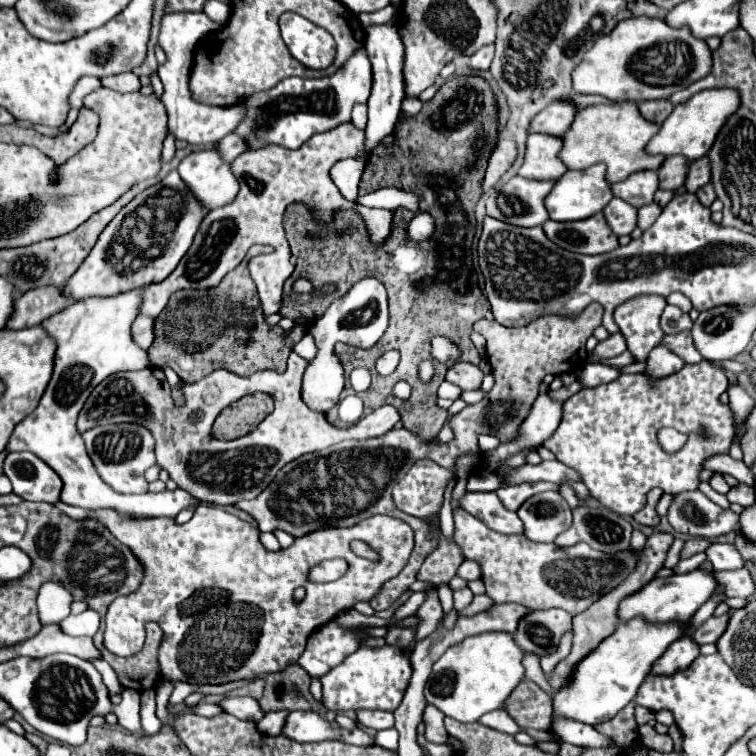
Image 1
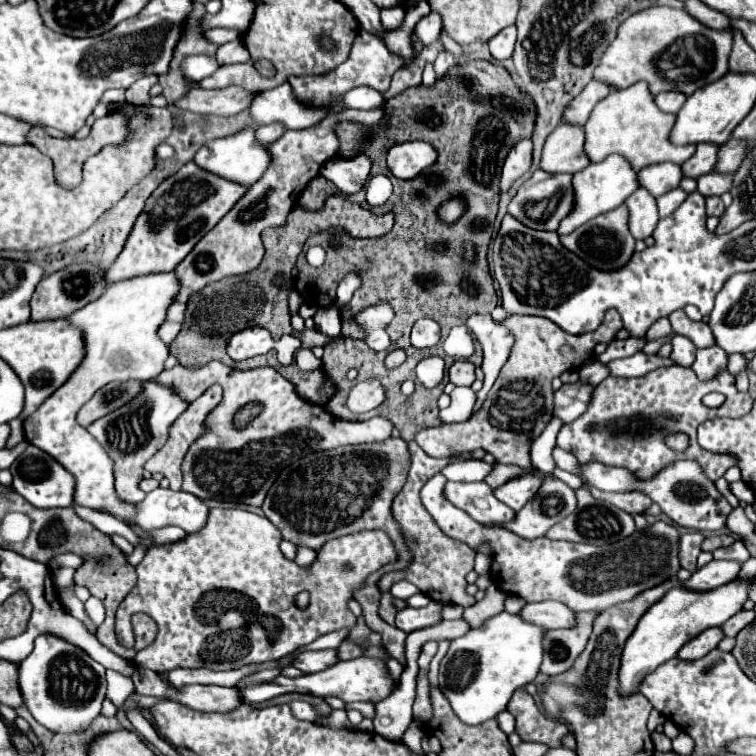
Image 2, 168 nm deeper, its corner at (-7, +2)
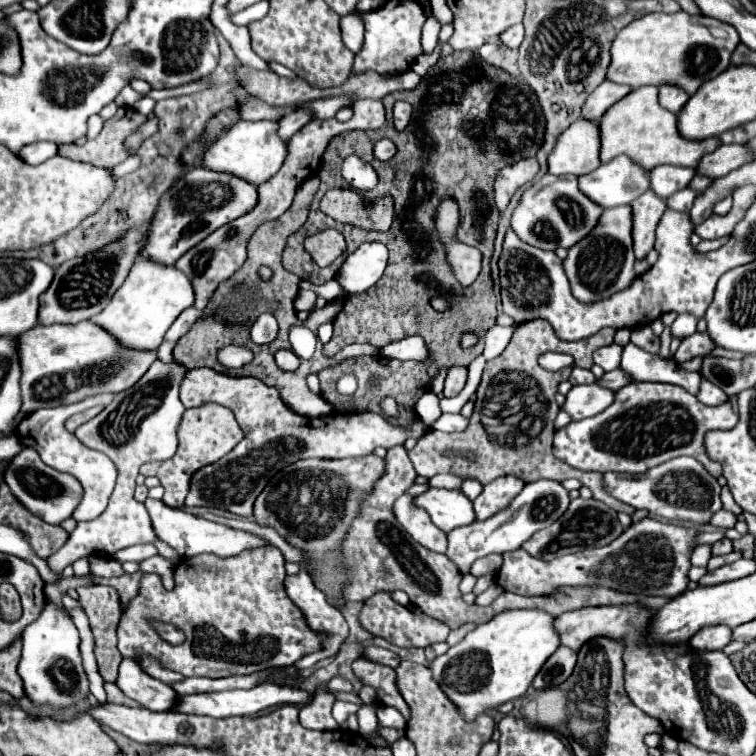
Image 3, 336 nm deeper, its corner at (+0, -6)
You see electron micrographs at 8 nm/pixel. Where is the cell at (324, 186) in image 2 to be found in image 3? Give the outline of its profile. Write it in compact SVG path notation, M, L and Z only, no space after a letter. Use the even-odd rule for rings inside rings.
M452 52L446 58L440 58L436 66L432 66L418 88L406 90L406 92L392 92L384 96L386 104L386 124L380 130L356 130L340 134L330 142L322 156L322 164L318 170L318 176L322 180L320 190L312 202L310 216L306 226L302 226L296 234L288 238L288 244L282 254L282 266L290 272L300 272L300 256L304 254L304 238L310 234L318 234L326 228L336 228L346 236L348 248L356 250L360 244L368 240L378 240L388 246L390 258L388 268L382 276L382 280L372 286L366 292L364 298L346 296L344 310L334 320L334 336L328 344L324 344L324 354L334 356L344 346L354 342L366 342L372 346L386 346L390 342L402 340L402 338L388 338L378 340L376 336L376 318L356 318L356 308L366 302L374 302L370 310L378 310L378 318L390 318L390 326L396 326L396 330L406 330L406 334L418 334L424 336L424 342L430 346L430 358L432 362L400 362L400 360L388 360L388 358L372 358L362 356L354 360L340 362L334 368L326 368L318 374L320 386L324 392L324 398L336 406L340 402L350 400L348 396L342 396L336 392L336 382L344 374L354 374L358 380L358 390L352 394L356 406L352 410L374 410L382 414L380 402L384 396L392 396L398 402L398 424L410 424L414 416L414 404L416 400L430 390L432 378L436 376L440 366L468 366L478 354L484 350L484 334L496 324L496 296L494 296L494 282L490 276L490 258L494 252L494 240L498 230L498 210L494 204L494 178L496 174L516 160L532 158L536 156L538 148L544 144L544 132L546 132L546 118L542 114L542 108L538 104L538 98L534 90L520 78L508 74L502 68L486 64L478 52ZM396 100L412 102L414 114L412 122L404 132L396 132L392 124L392 106ZM390 138L398 146L398 154L390 162L378 162L372 156L374 142ZM448 144L460 144L462 148L462 178L456 184L446 184L436 176L436 156L450 152ZM356 154L362 160L370 162L372 168L378 174L378 186L370 192L364 192L366 198L386 196L390 194L396 204L394 222L388 232L368 232L350 224L340 224L326 216L320 210L322 196L332 188L348 188L348 182L340 174L340 166L346 156ZM444 198L454 198L458 202L460 214L464 214L464 222L458 226L456 240L468 246L476 246L482 252L482 270L480 276L474 282L474 288L462 288L456 280L448 260L446 250L440 242L440 236L434 226L434 214L436 206ZM434 296L464 296L456 302L456 306L450 312L444 312L440 316L432 306L430 298ZM468 330L474 330L480 336L480 342L474 348L462 350L460 348L460 336ZM404 368L418 368L414 370L414 378L418 378L418 390L404 390ZM380 376L378 388L368 388L366 378Z

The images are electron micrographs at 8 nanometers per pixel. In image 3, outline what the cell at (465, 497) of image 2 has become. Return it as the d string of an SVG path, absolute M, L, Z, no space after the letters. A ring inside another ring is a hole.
M430 488L414 498L414 506L426 510L434 526L438 526L442 532L450 532L476 520L472 502L462 494L462 490Z

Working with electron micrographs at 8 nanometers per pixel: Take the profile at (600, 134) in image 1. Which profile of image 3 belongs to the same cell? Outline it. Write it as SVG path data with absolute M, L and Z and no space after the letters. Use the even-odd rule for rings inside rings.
M656 86L636 88L626 98L616 102L606 112L606 118L600 120L600 138L602 138L602 150L600 150L602 162L610 162L618 154L626 154L634 158L634 162L646 166L646 170L652 170L658 164L698 168L702 156L714 152L722 144L718 136L706 140L686 140L678 132L678 116L660 106Z

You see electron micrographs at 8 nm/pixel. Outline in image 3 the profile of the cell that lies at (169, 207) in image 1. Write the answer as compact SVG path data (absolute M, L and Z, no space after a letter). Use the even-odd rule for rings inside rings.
M190 168L182 178L176 180L176 184L162 196L162 202L158 204L158 210L150 222L148 228L148 242L144 246L142 256L154 258L156 262L166 262L168 266L174 264L184 252L188 252L192 246L202 242L208 234L212 234L216 228L248 214L258 204L258 188L242 178L236 178L234 174L226 172L214 172L208 168Z

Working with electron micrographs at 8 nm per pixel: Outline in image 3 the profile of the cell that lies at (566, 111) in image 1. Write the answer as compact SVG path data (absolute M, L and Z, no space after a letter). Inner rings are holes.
M604 80L594 90L594 94L590 94L590 98L586 100L586 106L582 108L582 116L584 118L596 118L596 120L600 120L612 104L616 104L620 98L624 98L630 92L632 92L630 86L616 84L612 80Z

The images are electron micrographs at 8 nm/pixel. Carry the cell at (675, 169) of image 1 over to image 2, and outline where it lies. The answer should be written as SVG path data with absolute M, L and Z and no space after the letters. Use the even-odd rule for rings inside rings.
M697 144L695 154L681 164L683 176L687 178L699 178L713 170L713 162L717 160L717 146L713 144Z

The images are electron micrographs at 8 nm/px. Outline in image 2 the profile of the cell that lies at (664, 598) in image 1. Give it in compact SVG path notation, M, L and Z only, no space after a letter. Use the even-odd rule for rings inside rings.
M711 560L709 564L705 564L697 572L693 572L691 578L683 582L683 586L693 592L709 592L709 590L715 590L715 588L725 586L731 580L735 580L739 570L741 570L739 562Z

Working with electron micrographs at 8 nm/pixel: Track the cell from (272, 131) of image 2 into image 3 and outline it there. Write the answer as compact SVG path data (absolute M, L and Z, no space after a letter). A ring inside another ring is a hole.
M298 110L298 114L288 114L286 118L282 118L278 124L280 124L280 130L278 130L278 134L282 136L282 138L292 138L292 134L294 132L298 132L302 126L306 126L308 122L312 120L312 112L310 110Z

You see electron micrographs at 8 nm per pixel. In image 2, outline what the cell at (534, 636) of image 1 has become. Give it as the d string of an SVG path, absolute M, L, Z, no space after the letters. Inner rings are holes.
M577 612L573 628L545 630L543 636L543 664L541 672L547 676L561 674L571 668L575 658L585 648L591 624L599 612Z

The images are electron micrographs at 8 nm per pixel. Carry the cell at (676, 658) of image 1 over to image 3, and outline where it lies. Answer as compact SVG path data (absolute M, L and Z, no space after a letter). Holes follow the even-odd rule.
M706 626L690 638L690 646L696 650L722 650L732 642L732 628L728 626Z

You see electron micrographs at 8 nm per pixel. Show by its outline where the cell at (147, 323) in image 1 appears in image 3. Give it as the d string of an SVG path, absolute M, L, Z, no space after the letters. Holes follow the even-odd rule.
M198 308L184 310L184 312L178 316L178 320L172 324L172 328L166 332L166 340L174 340L174 342L176 342L178 338L182 338L200 316L202 316L202 310L198 310Z

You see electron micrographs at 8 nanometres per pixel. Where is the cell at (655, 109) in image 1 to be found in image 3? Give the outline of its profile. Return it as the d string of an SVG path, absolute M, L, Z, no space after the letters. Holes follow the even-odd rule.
M662 84L660 86L660 104L674 114L678 114L682 110L682 106L688 102L688 98L690 96L674 84Z

